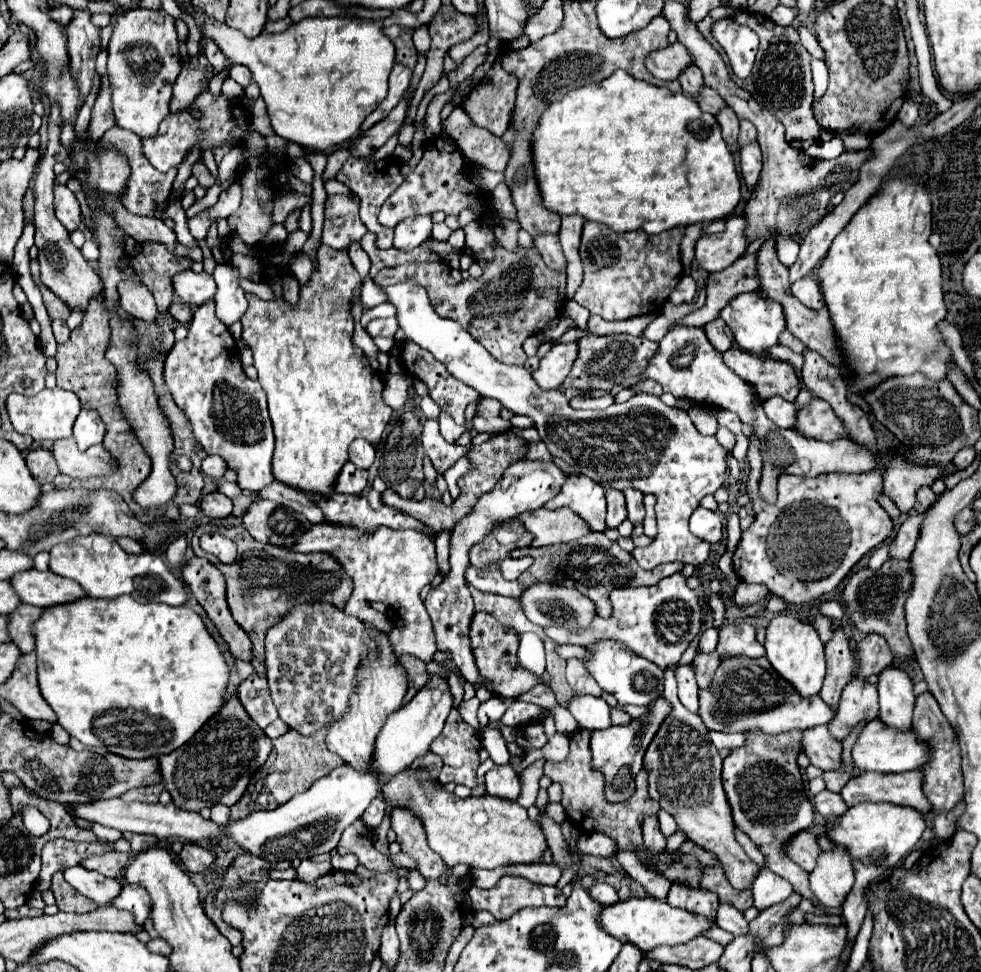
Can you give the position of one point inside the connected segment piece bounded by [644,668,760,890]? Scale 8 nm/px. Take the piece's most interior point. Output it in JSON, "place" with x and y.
{"place":[684,766]}

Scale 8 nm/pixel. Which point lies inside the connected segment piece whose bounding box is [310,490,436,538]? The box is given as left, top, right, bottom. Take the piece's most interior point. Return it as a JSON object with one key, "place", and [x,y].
{"place":[368,512]}

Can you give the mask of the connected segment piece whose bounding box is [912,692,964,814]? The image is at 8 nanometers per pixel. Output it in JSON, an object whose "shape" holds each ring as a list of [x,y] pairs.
{"shape":[[[930,692],[920,694],[916,698],[912,726],[918,734],[918,738],[928,742],[932,748],[932,760],[922,768],[924,770],[924,792],[932,804],[932,812],[934,814],[948,812],[964,798],[962,772],[960,772],[960,748],[958,748],[958,740],[956,740],[956,734],[954,734],[950,722],[944,718],[938,702],[934,700],[934,696]]]}

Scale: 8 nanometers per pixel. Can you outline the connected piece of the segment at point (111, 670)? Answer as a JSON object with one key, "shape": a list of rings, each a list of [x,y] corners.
{"shape":[[[118,596],[112,600],[94,600],[94,598],[82,598],[78,602],[50,606],[44,610],[38,624],[34,624],[36,634],[36,654],[38,654],[38,680],[44,700],[50,704],[50,708],[58,716],[58,724],[62,724],[70,736],[78,738],[84,746],[106,746],[112,754],[130,758],[130,760],[142,760],[152,756],[162,756],[168,752],[174,752],[176,748],[184,746],[186,740],[190,740],[212,716],[216,716],[224,702],[226,702],[226,688],[230,680],[230,666],[224,660],[224,654],[216,640],[206,630],[206,624],[202,618],[188,606],[172,608],[166,604],[140,604],[132,596]]]}

